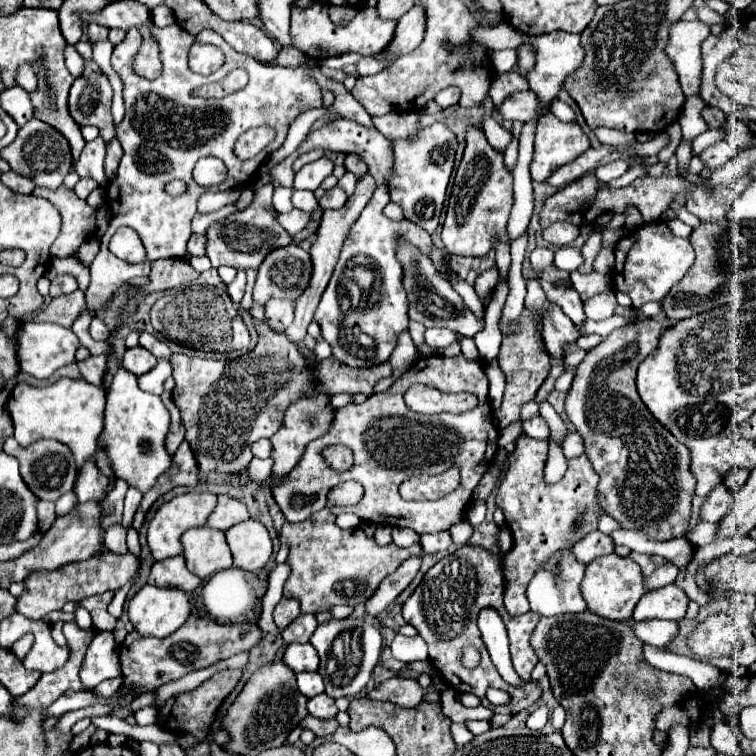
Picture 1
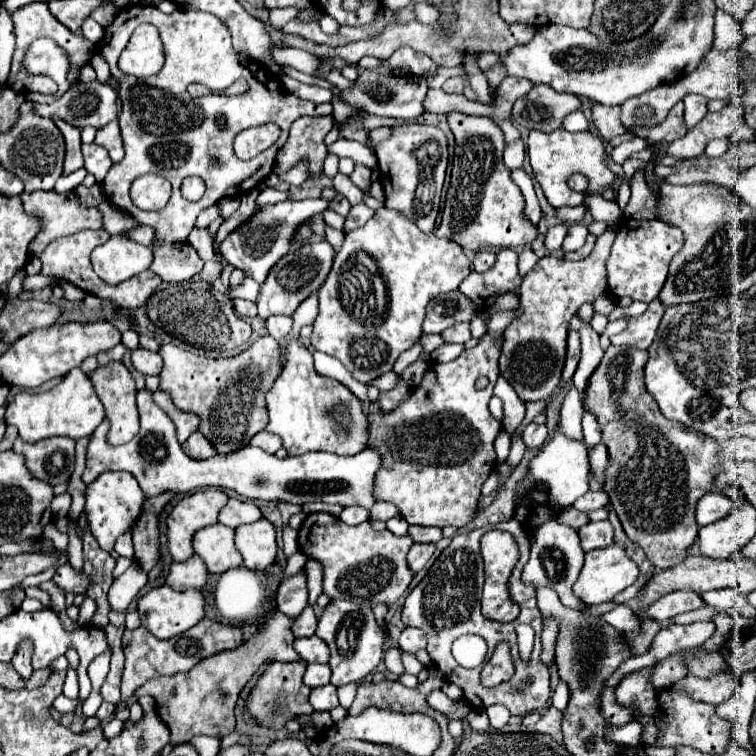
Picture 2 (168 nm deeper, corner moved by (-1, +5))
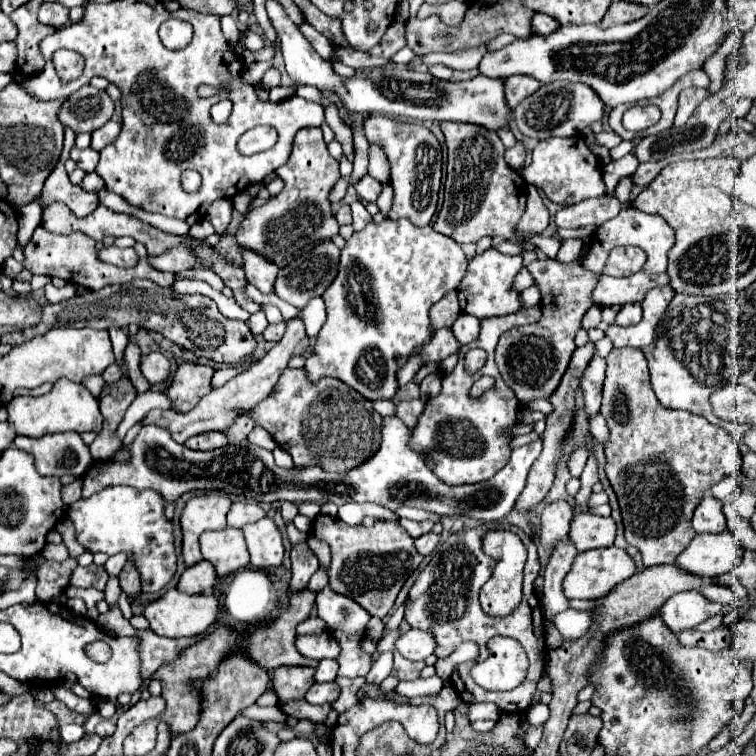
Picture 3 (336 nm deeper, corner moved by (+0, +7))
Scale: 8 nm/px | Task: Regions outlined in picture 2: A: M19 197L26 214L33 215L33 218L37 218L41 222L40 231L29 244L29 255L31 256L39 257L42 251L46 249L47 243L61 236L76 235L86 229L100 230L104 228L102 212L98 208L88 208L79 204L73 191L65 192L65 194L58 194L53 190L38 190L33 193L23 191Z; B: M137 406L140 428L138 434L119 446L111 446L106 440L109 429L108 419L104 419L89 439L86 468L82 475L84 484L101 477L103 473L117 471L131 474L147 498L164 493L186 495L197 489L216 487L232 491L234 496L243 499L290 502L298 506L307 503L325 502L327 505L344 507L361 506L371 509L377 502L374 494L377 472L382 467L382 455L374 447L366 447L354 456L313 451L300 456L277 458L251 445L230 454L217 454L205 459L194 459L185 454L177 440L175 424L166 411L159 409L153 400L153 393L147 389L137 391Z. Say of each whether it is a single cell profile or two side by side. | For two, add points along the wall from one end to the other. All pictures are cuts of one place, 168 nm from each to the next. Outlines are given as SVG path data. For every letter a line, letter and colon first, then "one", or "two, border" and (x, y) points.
A: one
B: one

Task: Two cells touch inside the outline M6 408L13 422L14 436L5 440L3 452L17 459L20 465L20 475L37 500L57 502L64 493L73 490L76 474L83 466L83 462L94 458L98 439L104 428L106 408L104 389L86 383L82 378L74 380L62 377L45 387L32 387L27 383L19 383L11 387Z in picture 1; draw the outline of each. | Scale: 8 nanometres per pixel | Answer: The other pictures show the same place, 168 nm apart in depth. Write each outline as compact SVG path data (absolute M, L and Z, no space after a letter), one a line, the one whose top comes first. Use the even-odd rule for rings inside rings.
M59 378L45 387L32 387L19 383L10 389L10 398L6 403L14 428L14 439L19 445L28 446L40 439L59 441L69 447L79 470L89 458L94 458L98 439L104 428L106 393L97 385L90 385L82 378Z
M12 436L5 440L3 452L17 459L20 465L20 475L37 500L57 502L64 493L73 490L78 469L73 454L64 443L40 439L28 446L22 446Z

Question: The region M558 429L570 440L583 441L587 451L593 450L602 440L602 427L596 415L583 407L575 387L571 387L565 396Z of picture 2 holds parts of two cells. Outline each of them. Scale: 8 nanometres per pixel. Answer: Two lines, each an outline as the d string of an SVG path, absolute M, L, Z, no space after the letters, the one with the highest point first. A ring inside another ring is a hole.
M571 387L564 399L558 427L566 438L577 442L583 441L581 425L583 409L583 401L579 399L579 392L575 390L575 387Z
M583 409L581 425L583 429L583 442L586 445L586 450L593 450L596 445L601 443L602 440L602 427L596 419L593 411Z

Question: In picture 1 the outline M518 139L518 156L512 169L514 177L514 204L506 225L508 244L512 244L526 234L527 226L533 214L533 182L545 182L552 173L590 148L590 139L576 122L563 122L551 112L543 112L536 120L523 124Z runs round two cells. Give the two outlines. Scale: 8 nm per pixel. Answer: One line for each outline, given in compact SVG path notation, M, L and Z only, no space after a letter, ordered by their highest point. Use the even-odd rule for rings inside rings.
M549 111L541 113L537 120L530 177L545 182L556 169L590 148L590 139L578 123L560 121Z
M538 120L523 124L521 136L518 139L518 156L512 169L514 177L514 204L506 225L508 244L512 244L526 234L527 226L533 214L534 191L530 164L534 153L534 140Z

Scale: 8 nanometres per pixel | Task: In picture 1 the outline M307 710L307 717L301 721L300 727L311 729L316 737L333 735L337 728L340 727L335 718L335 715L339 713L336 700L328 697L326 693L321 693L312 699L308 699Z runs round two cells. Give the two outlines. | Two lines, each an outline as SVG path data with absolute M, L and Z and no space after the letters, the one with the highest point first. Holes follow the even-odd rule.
M321 693L312 699L308 699L307 710L308 714L317 717L317 719L334 719L335 715L339 713L336 700L328 697L326 693Z
M307 714L307 717L300 723L300 727L303 729L311 729L316 737L327 737L327 735L333 735L337 728L340 727L337 723L337 719L317 719L311 714Z

